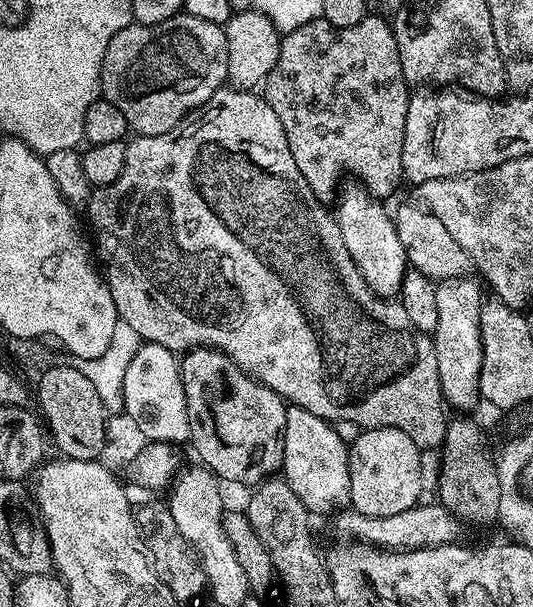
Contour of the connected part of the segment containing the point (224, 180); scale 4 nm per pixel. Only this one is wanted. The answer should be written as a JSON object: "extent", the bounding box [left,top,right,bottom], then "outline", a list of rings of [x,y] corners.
{"extent":[84,89,448,449],"outline":[[[250,89],[226,90],[218,90],[203,107],[188,112],[186,118],[181,119],[178,126],[168,133],[134,135],[126,143],[124,169],[120,177],[116,177],[112,185],[91,190],[84,210],[90,214],[90,223],[98,234],[96,255],[104,268],[112,301],[116,301],[119,320],[132,325],[139,340],[159,343],[175,353],[198,346],[214,347],[228,356],[245,375],[251,375],[253,379],[268,385],[268,389],[276,392],[287,404],[308,409],[308,413],[316,413],[316,417],[321,419],[343,419],[346,423],[355,423],[358,429],[395,427],[408,433],[419,449],[441,448],[446,439],[448,407],[442,398],[433,338],[408,321],[408,313],[404,313],[401,302],[377,295],[368,281],[364,281],[356,261],[352,261],[352,253],[348,253],[348,245],[344,245],[337,218],[331,208],[329,211],[326,208],[329,206],[316,197],[304,173],[300,173],[296,157],[292,157],[290,152],[284,125],[280,125],[280,117],[276,117],[272,105],[261,94]]]}

